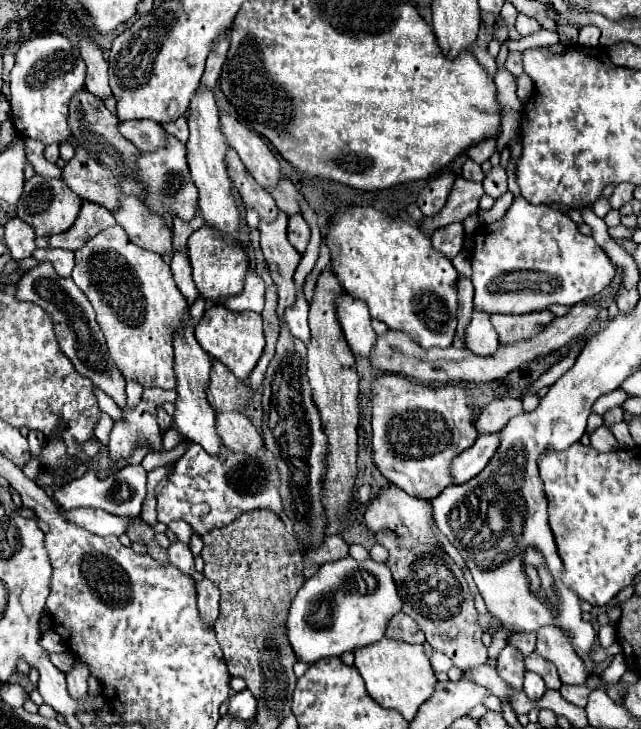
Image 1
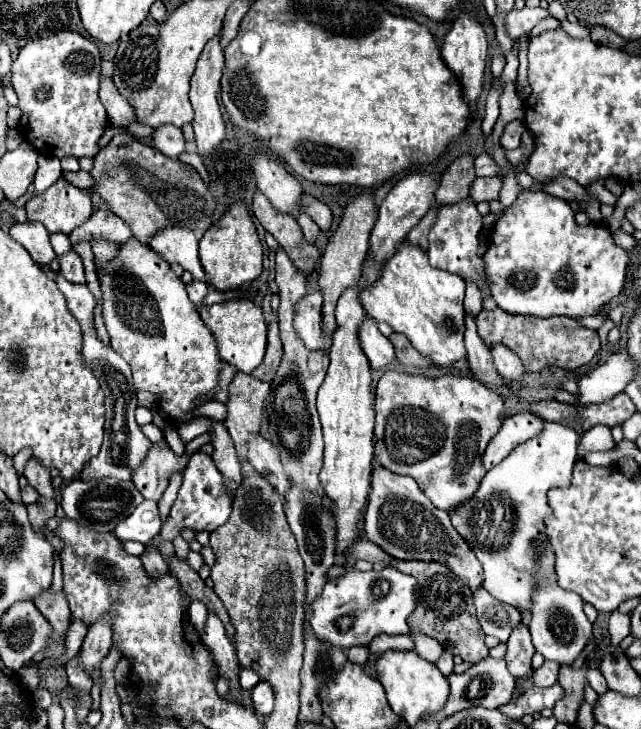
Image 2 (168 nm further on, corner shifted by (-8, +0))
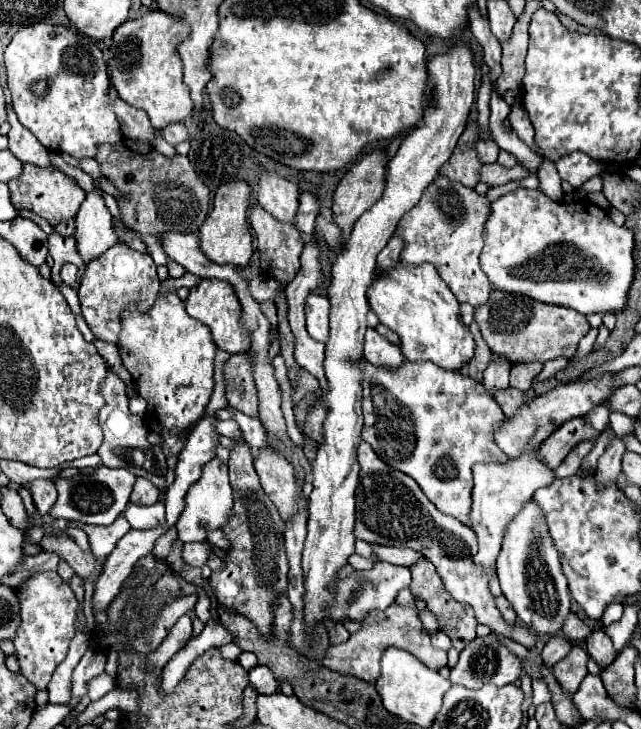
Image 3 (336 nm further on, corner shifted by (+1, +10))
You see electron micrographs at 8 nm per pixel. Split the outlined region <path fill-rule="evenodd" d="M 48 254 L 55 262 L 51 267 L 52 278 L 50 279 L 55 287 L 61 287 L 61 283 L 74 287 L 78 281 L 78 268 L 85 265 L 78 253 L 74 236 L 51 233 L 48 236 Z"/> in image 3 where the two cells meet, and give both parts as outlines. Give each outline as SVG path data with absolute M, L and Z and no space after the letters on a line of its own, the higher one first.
M53 232L48 236L48 254L51 255L55 264L51 267L50 279L55 287L61 287L63 283L60 272L66 263L71 263L77 268L82 268L85 264L83 258L78 253L76 239L74 236L62 236Z
M66 263L63 265L60 277L62 277L63 283L66 283L69 287L74 287L76 282L78 281L78 268L77 266Z

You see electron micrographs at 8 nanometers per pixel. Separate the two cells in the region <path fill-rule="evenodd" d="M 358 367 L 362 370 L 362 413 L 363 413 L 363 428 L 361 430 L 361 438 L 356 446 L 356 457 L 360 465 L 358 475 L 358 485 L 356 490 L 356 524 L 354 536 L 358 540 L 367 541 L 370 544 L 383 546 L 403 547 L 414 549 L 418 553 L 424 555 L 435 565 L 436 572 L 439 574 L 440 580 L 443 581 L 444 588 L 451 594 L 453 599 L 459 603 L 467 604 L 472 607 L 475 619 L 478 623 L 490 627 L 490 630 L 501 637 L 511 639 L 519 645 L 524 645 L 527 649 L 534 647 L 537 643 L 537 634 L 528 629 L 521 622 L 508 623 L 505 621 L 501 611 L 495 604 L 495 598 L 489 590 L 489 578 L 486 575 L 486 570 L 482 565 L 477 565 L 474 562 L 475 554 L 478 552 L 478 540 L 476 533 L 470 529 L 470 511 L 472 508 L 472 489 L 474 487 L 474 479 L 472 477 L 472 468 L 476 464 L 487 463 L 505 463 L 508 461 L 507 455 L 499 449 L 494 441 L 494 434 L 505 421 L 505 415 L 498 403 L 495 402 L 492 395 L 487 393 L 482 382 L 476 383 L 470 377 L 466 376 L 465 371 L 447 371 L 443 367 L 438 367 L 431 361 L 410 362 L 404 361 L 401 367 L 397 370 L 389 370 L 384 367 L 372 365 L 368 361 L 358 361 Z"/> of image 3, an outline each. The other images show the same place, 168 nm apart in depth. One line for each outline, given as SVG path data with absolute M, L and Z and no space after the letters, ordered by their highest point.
M364 360L357 364L362 370L362 440L375 450L381 461L413 478L438 511L470 526L474 487L472 468L476 464L508 461L507 455L494 441L494 434L505 421L498 403L487 393L482 382L476 383L466 376L465 371L447 371L431 361L404 361L397 370L372 365Z
M366 441L357 444L356 457L360 471L356 490L355 538L370 544L403 547L421 553L435 565L436 572L451 597L472 607L478 623L527 649L534 647L539 636L521 622L508 623L497 608L495 598L489 590L486 570L474 562L478 540L470 526L438 511L413 478L381 461Z

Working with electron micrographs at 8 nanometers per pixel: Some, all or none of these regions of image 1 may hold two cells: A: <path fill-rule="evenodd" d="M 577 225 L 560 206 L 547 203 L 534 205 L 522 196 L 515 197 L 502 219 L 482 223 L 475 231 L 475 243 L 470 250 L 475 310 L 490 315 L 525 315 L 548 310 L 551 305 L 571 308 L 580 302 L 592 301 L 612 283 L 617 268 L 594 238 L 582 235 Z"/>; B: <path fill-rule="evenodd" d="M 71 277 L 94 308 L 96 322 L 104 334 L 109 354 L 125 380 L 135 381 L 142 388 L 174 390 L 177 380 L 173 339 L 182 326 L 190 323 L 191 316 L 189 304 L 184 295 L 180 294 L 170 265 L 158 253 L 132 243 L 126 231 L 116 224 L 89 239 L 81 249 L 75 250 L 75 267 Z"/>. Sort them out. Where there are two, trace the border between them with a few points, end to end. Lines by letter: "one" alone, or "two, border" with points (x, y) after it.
A: one
B: one

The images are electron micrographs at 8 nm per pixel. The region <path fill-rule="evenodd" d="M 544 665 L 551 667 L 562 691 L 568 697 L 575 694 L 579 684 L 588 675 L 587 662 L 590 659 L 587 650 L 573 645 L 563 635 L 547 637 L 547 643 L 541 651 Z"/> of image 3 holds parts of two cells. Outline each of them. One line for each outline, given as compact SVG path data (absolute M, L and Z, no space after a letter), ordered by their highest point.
M563 635L547 637L547 643L541 651L542 663L552 668L558 661L562 661L573 647L573 641L568 640Z
M574 646L562 661L553 665L552 670L556 681L566 696L572 697L581 681L588 675L587 662L589 659L587 650Z

